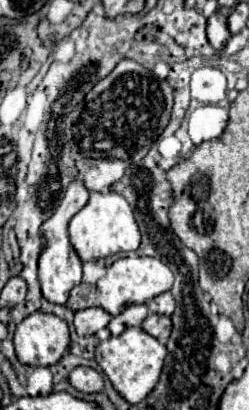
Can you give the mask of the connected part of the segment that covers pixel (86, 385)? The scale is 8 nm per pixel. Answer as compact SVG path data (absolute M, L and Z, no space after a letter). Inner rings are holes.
M78 366L70 372L68 376L70 384L80 390L80 392L86 392L86 394L94 394L94 392L102 392L104 388L104 380L102 376L94 370L94 368L84 368L84 366Z

